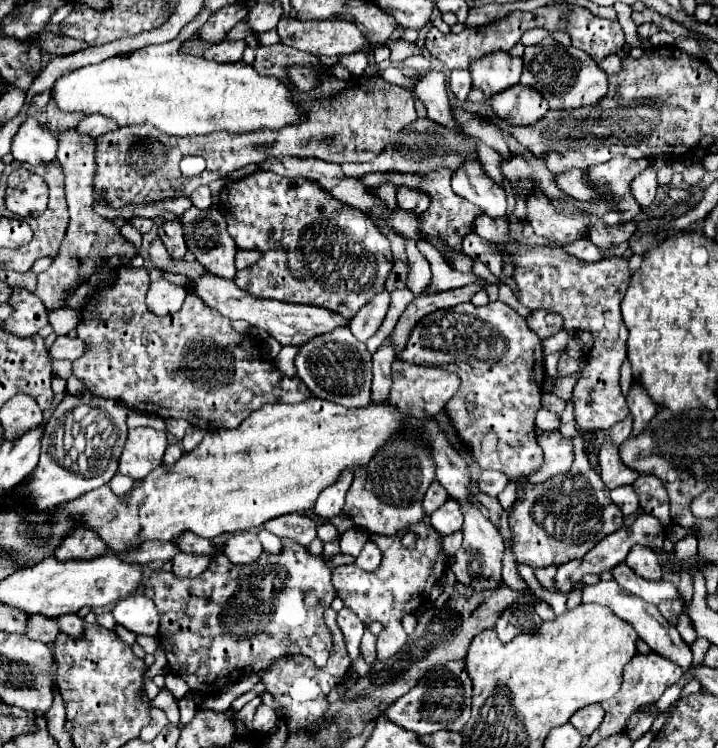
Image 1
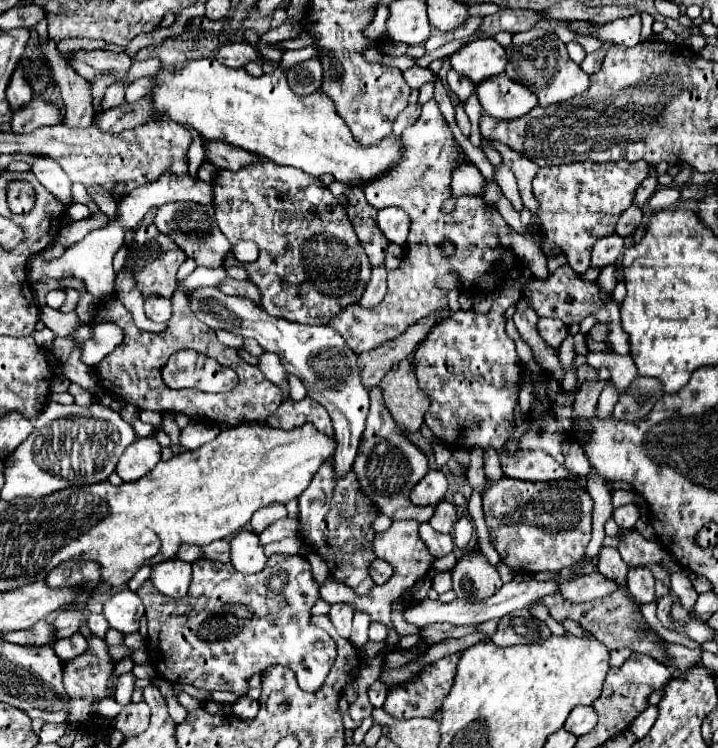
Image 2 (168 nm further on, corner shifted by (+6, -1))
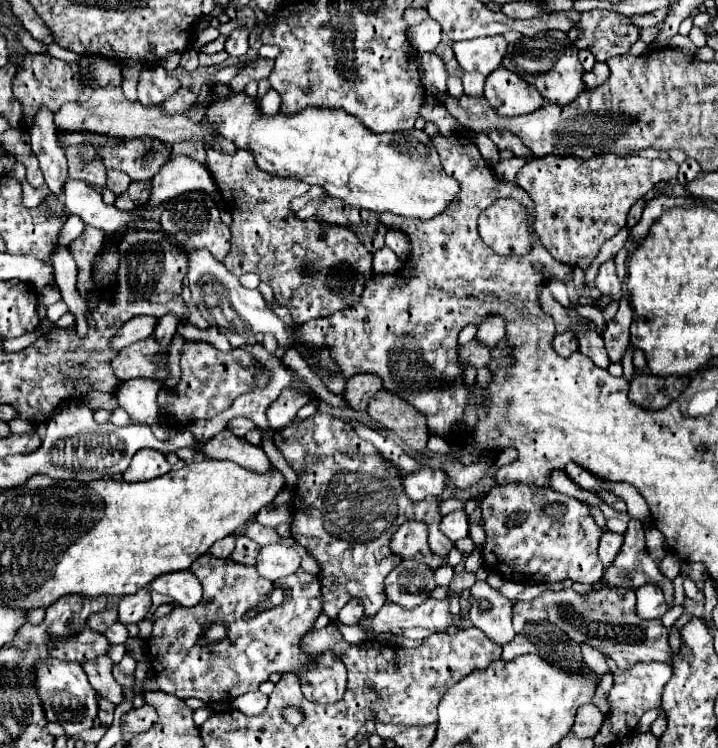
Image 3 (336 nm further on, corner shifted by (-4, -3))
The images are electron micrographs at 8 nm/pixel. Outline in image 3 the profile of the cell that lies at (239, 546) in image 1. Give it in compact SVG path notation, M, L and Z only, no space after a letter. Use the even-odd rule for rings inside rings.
M274 543L274 545L262 547L258 563L256 563L260 577L268 577L274 581L294 573L298 567L300 567L298 551L284 543Z

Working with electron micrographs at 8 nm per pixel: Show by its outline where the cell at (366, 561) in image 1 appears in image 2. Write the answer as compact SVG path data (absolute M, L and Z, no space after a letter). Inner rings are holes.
M376 559L374 567L370 567L370 575L374 575L376 585L384 585L392 577L392 565L382 559Z

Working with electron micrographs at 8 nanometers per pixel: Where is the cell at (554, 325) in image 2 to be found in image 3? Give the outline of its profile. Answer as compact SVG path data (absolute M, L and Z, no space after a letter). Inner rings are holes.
M572 331L558 333L558 335L554 337L552 345L554 345L554 349L556 349L562 357L568 357L570 353L574 353L574 351L578 349L578 341L576 341L576 337L574 337Z

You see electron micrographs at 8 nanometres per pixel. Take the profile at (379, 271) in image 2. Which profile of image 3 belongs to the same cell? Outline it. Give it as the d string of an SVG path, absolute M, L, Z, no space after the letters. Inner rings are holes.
M382 247L382 249L376 251L372 257L374 257L374 271L376 271L376 273L382 273L382 271L394 273L396 267L398 267L398 257L396 257L396 253L392 253L392 249L388 249L388 247Z

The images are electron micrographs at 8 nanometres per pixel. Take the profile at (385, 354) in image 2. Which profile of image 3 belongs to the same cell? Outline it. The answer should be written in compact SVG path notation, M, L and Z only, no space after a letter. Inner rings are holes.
M358 373L356 377L350 377L346 385L348 385L348 391L344 391L346 401L348 401L354 409L364 411L366 405L368 405L368 401L370 401L370 399L374 397L374 393L382 387L382 379L376 377L376 375L372 375L372 373L368 373L368 375Z

